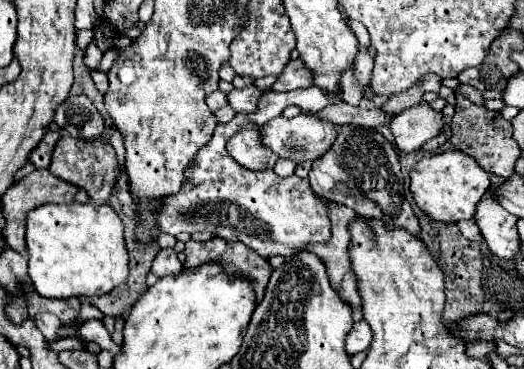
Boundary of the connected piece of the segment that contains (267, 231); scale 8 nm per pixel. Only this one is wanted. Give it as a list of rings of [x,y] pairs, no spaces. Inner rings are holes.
[[[301,88],[293,92],[265,92],[257,108],[253,112],[241,112],[235,114],[235,118],[227,124],[217,124],[209,144],[201,148],[201,152],[195,154],[191,166],[185,170],[185,182],[179,192],[155,198],[155,204],[151,204],[151,214],[155,218],[157,230],[177,236],[181,232],[193,234],[193,232],[211,232],[213,236],[225,238],[225,240],[237,240],[261,254],[267,256],[283,256],[291,258],[305,242],[325,242],[331,238],[331,220],[329,220],[329,204],[331,200],[321,198],[313,192],[307,178],[289,176],[281,178],[273,170],[261,170],[253,172],[247,168],[241,168],[231,156],[227,156],[225,144],[227,140],[237,134],[247,124],[267,124],[275,116],[279,116],[285,106],[297,104],[301,110],[321,110],[327,104],[339,102],[337,98],[327,98],[321,88]]]

